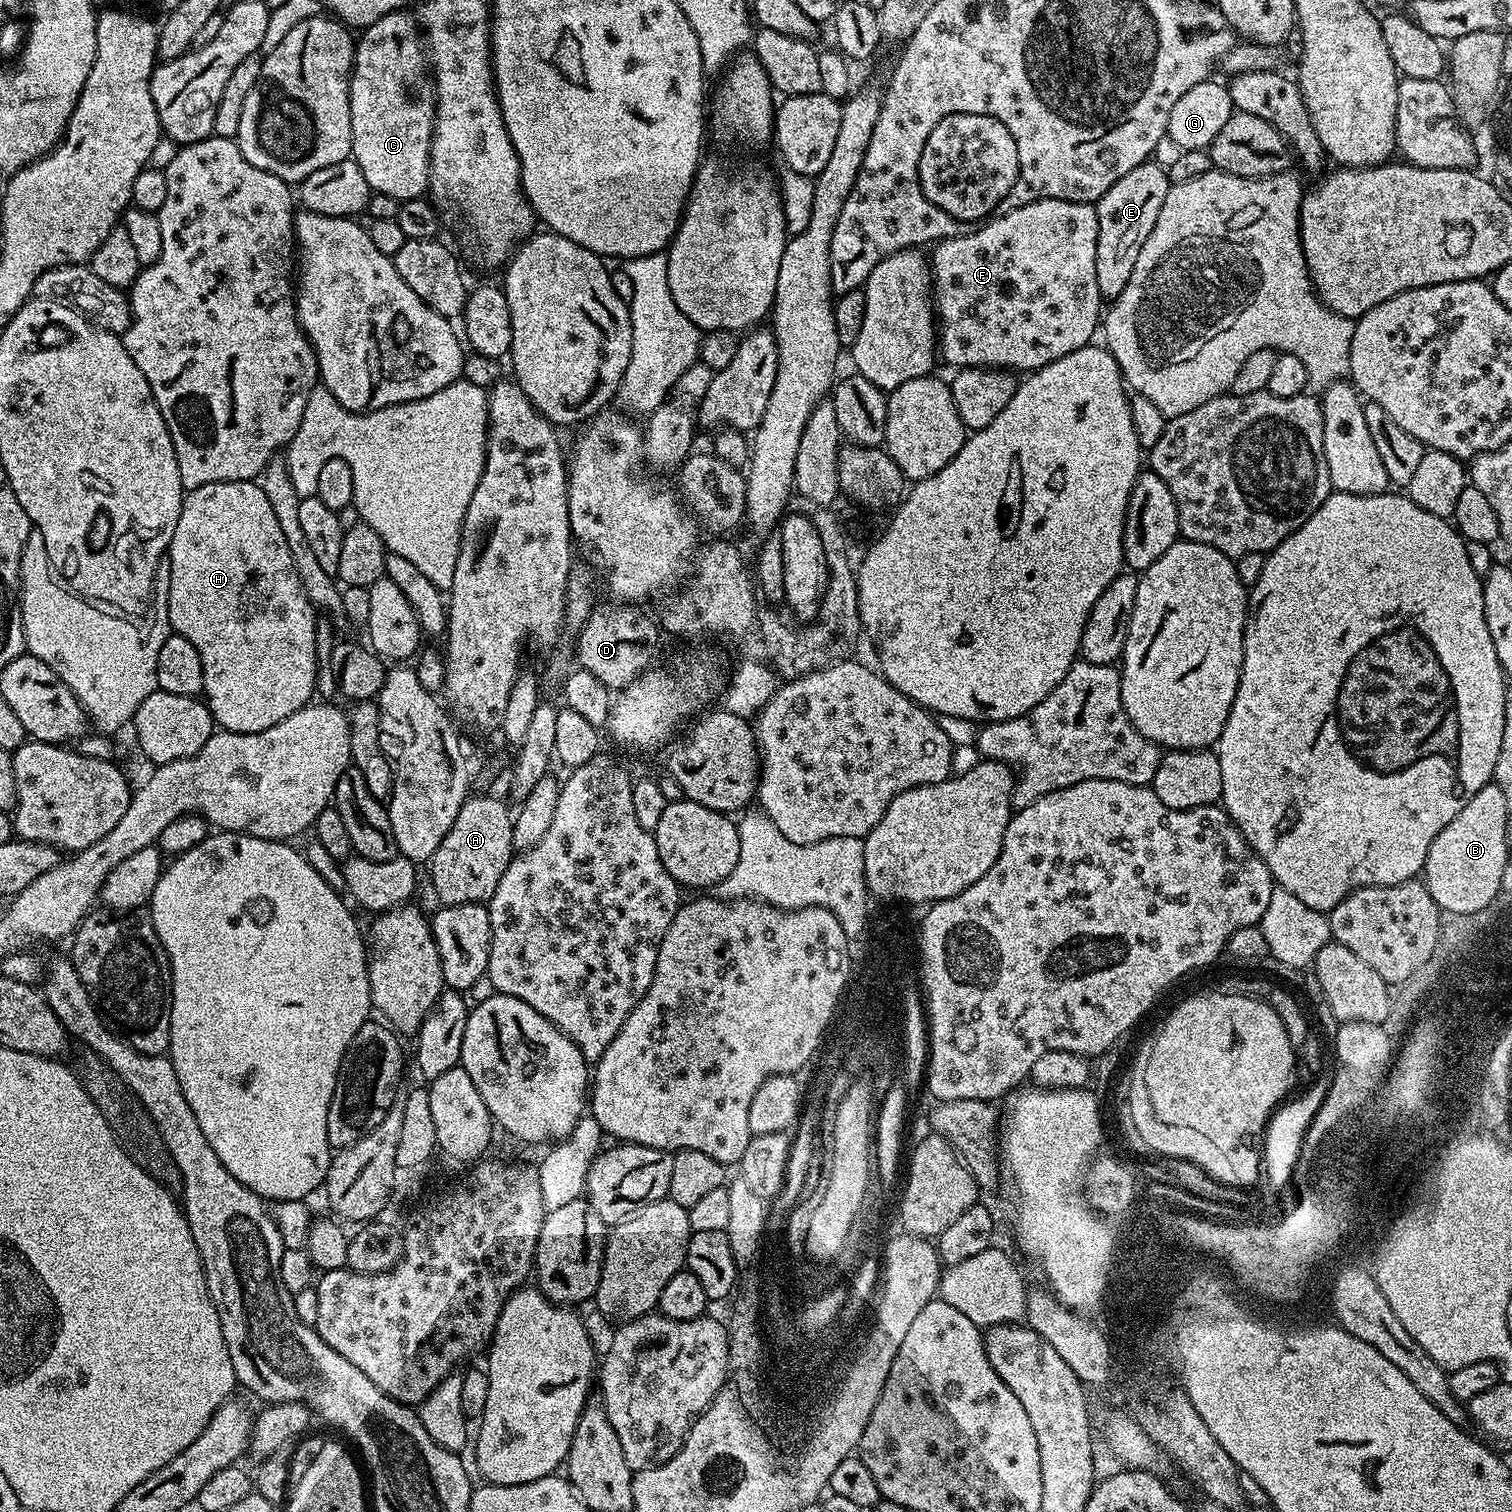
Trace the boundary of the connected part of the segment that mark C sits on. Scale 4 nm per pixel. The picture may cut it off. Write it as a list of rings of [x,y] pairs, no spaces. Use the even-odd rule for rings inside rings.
[[[397,10],[378,18],[368,28],[359,33],[354,44],[354,63],[348,86],[350,94],[350,134],[352,135],[351,159],[355,160],[358,170],[362,170],[362,178],[366,178],[369,189],[373,193],[389,195],[398,201],[419,200],[428,192],[428,167],[430,166],[430,150],[432,149],[432,131],[436,121],[436,89],[426,63],[426,48],[422,43],[422,29],[413,13],[408,10]]]

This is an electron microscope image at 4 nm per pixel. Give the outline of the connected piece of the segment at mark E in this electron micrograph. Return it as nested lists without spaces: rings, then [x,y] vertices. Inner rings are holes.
[[[1152,163],[1139,164],[1130,174],[1122,174],[1094,204],[1098,214],[1096,277],[1101,297],[1108,302],[1117,300],[1122,290],[1126,290],[1126,282],[1130,282],[1130,274],[1134,274],[1134,262],[1138,262],[1138,250],[1142,250],[1142,242],[1150,238],[1150,230],[1154,230],[1154,222],[1158,222],[1158,210],[1162,210],[1162,202],[1166,202],[1170,187],[1168,173],[1161,165],[1159,168]]]

